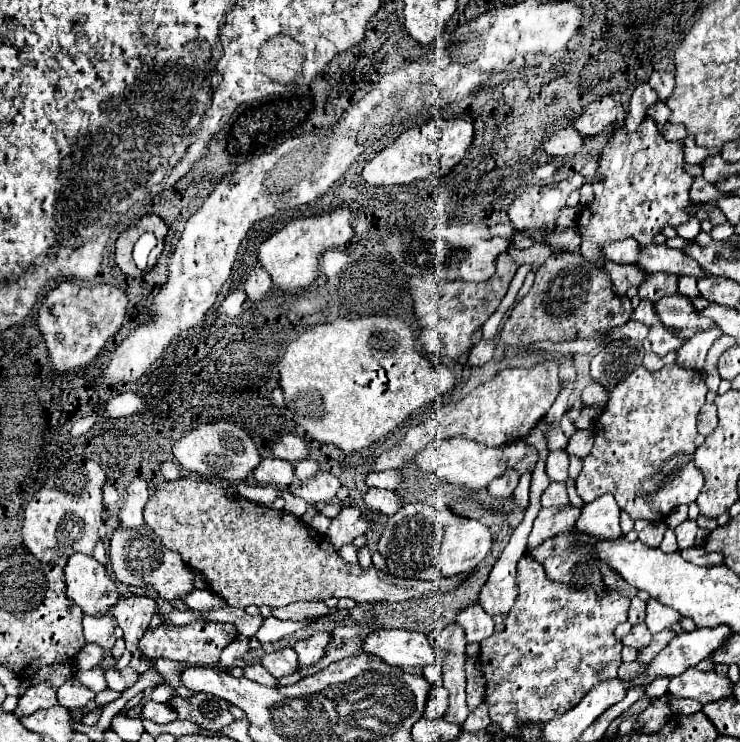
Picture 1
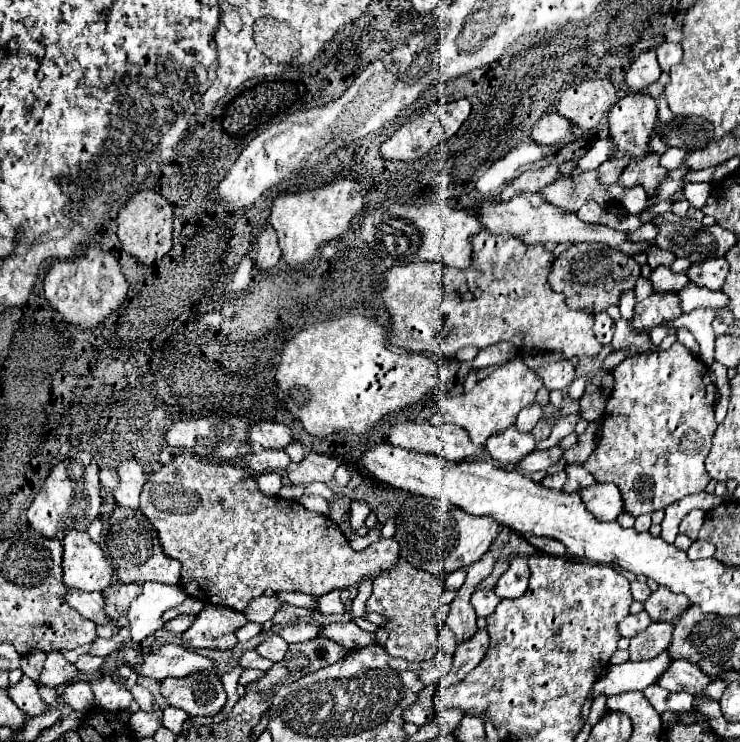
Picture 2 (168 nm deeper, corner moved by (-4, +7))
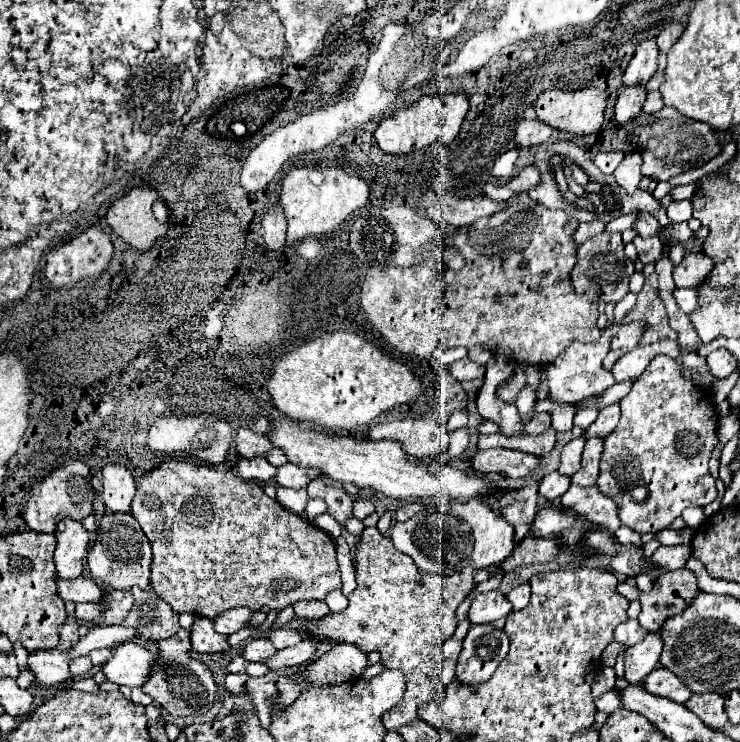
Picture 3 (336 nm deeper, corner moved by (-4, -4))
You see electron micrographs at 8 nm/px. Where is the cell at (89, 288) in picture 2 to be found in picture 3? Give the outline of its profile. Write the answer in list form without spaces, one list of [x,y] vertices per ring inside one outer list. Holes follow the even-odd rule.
[[[92,226],[92,228],[84,230],[84,232],[80,232],[78,236],[74,236],[72,240],[62,242],[60,246],[56,246],[56,248],[52,248],[48,252],[48,262],[46,262],[46,268],[44,268],[46,278],[56,288],[70,288],[80,280],[98,278],[106,270],[106,266],[108,266],[108,262],[112,258],[112,252],[114,252],[114,248],[112,248],[110,234],[104,232],[102,228]]]

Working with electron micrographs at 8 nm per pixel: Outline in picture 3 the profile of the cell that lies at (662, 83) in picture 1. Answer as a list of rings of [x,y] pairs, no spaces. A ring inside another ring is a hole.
[[[668,24],[668,26],[658,34],[658,38],[656,38],[660,52],[668,52],[668,50],[672,48],[672,44],[680,38],[682,30],[684,30],[682,24]]]

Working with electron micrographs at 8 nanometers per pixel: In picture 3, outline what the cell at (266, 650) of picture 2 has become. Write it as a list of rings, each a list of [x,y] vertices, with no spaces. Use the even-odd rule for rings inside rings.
[[[254,638],[242,648],[242,656],[250,662],[264,662],[276,652],[276,648],[266,638]]]

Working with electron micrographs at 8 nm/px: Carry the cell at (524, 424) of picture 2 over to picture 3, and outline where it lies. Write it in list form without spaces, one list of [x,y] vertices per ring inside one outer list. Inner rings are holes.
[[[530,386],[522,388],[518,394],[516,394],[516,406],[518,406],[518,412],[520,416],[526,416],[526,414],[532,414],[534,412],[534,390]]]

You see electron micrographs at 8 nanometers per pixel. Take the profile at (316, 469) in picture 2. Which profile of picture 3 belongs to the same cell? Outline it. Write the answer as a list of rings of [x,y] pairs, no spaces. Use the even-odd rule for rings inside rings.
[[[286,462],[284,466],[278,468],[274,480],[278,486],[286,486],[286,488],[304,488],[308,486],[308,482],[312,480],[314,470],[306,470],[306,468],[298,468],[296,464]]]

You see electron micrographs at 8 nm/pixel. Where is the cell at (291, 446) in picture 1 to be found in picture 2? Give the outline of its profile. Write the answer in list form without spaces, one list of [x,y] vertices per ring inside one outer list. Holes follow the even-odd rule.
[[[258,423],[250,429],[250,443],[258,443],[264,449],[284,449],[292,441],[292,429],[284,423]]]

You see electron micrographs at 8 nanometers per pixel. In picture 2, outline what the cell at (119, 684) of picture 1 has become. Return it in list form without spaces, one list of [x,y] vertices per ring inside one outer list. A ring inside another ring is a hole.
[[[80,655],[78,661],[74,663],[82,675],[100,675],[106,659],[104,657],[94,657],[94,655]]]

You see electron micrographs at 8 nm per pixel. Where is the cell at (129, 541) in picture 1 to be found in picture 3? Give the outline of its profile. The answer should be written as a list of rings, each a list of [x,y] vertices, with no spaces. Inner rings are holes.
[[[106,512],[98,524],[94,544],[86,556],[86,564],[88,564],[92,578],[116,590],[130,590],[132,586],[148,588],[150,586],[150,562],[152,562],[150,542],[146,540],[134,516],[124,514],[124,512]]]

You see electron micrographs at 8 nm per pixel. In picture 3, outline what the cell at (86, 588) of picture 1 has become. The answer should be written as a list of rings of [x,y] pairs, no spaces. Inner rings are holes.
[[[70,518],[56,524],[56,550],[54,564],[58,578],[72,580],[84,572],[84,560],[90,546],[90,534],[86,528]]]

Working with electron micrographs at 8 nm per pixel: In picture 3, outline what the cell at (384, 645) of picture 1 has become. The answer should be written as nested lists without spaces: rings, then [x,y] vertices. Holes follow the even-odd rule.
[[[302,640],[296,646],[290,648],[282,648],[278,650],[274,656],[270,656],[270,660],[266,660],[264,664],[268,666],[268,670],[280,670],[286,666],[298,666],[306,660],[310,660],[314,656],[314,652],[318,650],[318,642],[316,640]]]

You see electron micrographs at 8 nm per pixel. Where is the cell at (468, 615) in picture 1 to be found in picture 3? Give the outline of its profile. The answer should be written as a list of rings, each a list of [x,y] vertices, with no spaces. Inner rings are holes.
[[[498,590],[478,594],[472,600],[472,608],[468,612],[468,618],[472,624],[490,624],[498,618],[504,618],[512,612],[512,604],[506,600],[506,596]]]

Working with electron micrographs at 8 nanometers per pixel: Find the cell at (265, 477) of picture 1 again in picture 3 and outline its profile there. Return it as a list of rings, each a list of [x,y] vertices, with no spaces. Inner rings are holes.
[[[256,456],[256,458],[240,458],[238,472],[244,480],[256,480],[260,484],[270,484],[274,480],[276,468],[266,460],[266,456]]]

